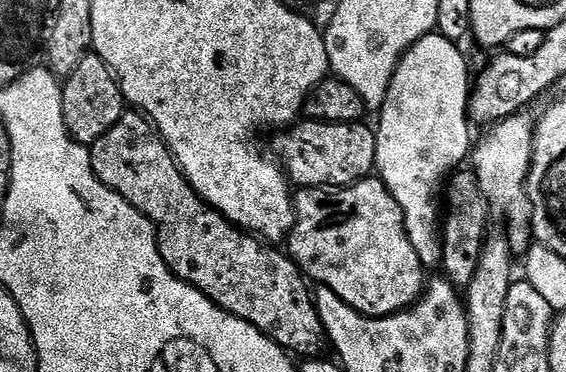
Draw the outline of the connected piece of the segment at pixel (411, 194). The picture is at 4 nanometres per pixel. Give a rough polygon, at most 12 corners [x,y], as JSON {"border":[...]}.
{"border":[[434,31],[401,57],[376,172],[422,266],[471,153],[471,73]]}

